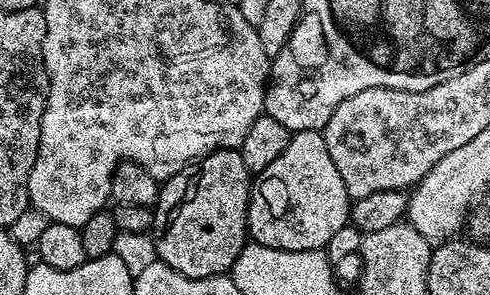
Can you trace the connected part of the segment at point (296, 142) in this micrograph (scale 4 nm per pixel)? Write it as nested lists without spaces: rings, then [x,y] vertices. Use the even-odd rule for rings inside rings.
[[[295,131],[288,141],[288,149],[268,165],[268,169],[257,172],[250,189],[248,209],[248,235],[253,242],[265,247],[285,251],[322,251],[333,239],[337,240],[341,229],[351,222],[352,200],[344,189],[344,177],[336,170],[336,164],[324,145],[321,131]]]

